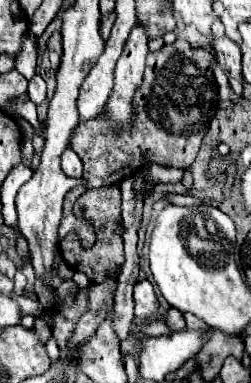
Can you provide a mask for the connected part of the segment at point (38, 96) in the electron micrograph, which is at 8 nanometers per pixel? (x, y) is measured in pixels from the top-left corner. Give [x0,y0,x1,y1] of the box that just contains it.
[29,74,45,104]

